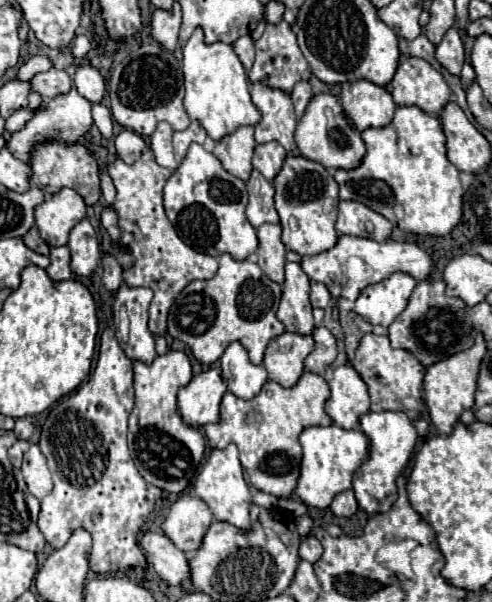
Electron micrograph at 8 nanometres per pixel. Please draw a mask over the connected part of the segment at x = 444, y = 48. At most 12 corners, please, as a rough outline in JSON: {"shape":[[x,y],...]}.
{"shape":[[455,28],[437,46],[437,62],[461,74],[465,50]]}

